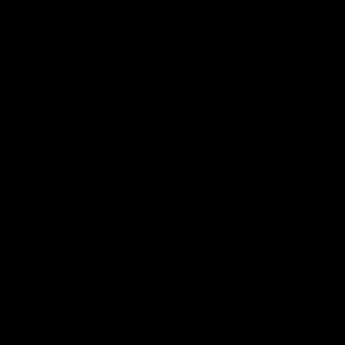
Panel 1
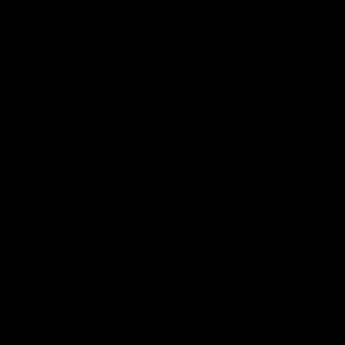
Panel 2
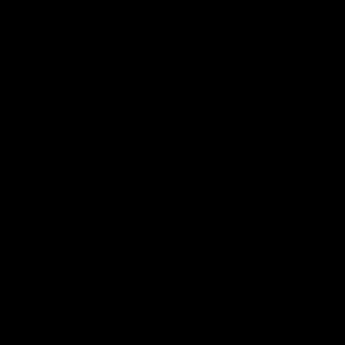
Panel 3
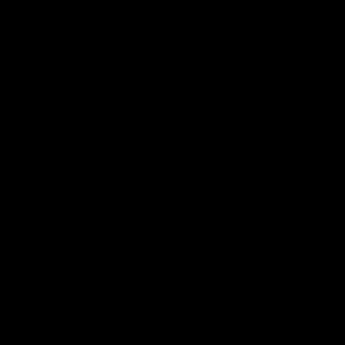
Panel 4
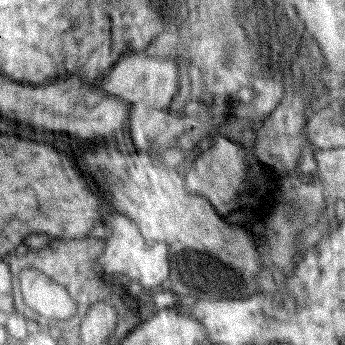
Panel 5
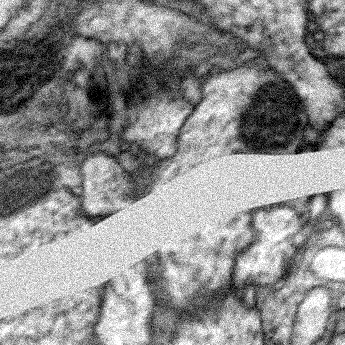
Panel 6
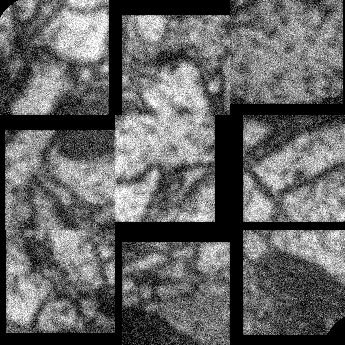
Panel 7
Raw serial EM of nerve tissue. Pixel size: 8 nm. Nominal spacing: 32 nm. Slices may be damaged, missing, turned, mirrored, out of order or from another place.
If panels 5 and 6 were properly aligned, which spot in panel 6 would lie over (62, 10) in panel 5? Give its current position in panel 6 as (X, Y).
(44, 330)

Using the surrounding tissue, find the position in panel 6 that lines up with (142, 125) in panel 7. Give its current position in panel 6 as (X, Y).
(217, 141)

